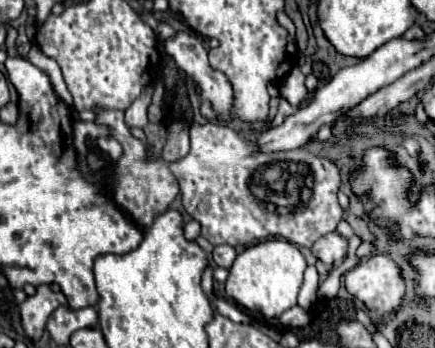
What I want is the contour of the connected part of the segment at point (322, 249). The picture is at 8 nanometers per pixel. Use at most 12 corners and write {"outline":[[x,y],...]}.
{"outline":[[333,231],[311,245],[325,265],[347,257],[347,239]]}

